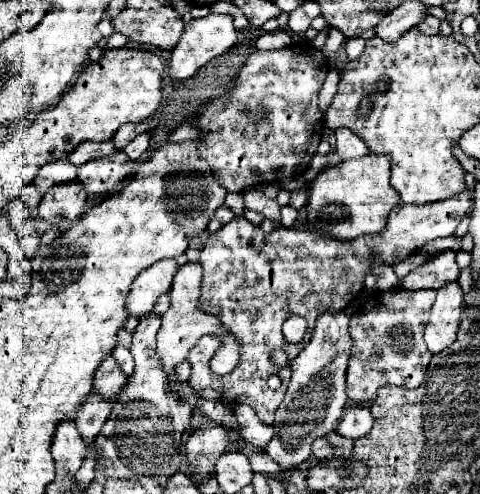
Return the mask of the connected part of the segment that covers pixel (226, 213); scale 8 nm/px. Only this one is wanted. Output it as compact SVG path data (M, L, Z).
M223 204L221 208L217 208L215 210L215 214L213 214L213 218L209 220L209 226L207 226L207 230L213 234L213 232L217 232L221 226L225 226L229 220L233 220L233 212Z

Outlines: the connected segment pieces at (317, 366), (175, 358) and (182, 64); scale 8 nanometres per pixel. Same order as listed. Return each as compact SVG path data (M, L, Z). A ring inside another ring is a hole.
M323 310L319 316L317 316L317 320L315 320L315 330L313 330L313 336L311 336L311 340L309 340L309 344L303 348L303 352L291 362L291 368L293 368L293 376L291 376L291 382L289 382L289 386L287 386L287 394L285 394L285 400L281 402L281 406L277 408L277 412L275 412L275 422L273 422L273 438L267 442L267 446L265 446L265 452L283 468L283 470L287 470L287 468L295 468L295 466L299 466L301 462L305 462L309 456L311 456L311 446L313 446L313 442L315 442L315 438L319 438L319 436L327 436L327 434L331 434L331 432L335 432L335 428L337 428L337 424L339 424L339 420L341 420L341 416L343 416L343 410L345 410L345 406L347 406L347 380L345 380L345 376L347 376L347 362L349 362L349 356L351 356L351 338L349 338L349 330L347 330L347 326L349 326L350 318L347 313L343 312L343 310L339 310L339 312L333 312L333 310Z
M187 262L185 266L179 266L173 286L171 286L171 306L169 310L161 316L161 328L157 332L157 360L163 362L163 372L167 374L167 386L169 392L175 394L181 402L189 404L191 408L199 408L199 404L203 402L203 396L197 394L193 388L189 388L189 382L181 382L177 380L175 368L187 358L189 350L193 348L193 344L203 336L203 334L213 334L219 336L223 342L223 348L227 348L227 354L239 354L241 344L237 344L237 338L231 332L225 332L225 326L221 324L221 320L217 316L209 316L199 308L199 288L201 288L201 264L199 262Z
M207 14L203 18L193 18L191 22L185 24L185 30L181 34L181 40L171 52L171 60L167 66L167 74L175 80L185 80L191 78L201 66L211 62L213 58L225 54L237 44L237 28L233 26L233 16L229 14Z

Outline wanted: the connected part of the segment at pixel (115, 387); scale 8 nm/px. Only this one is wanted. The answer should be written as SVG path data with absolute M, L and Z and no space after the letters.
M111 352L101 362L101 368L97 368L93 388L97 388L97 392L105 392L105 396L107 396L107 394L117 394L123 388L125 382L127 382L127 376L125 376L125 372L121 370L121 366L117 364L117 360Z

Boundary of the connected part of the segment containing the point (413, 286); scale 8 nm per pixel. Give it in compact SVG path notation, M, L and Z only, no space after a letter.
M443 250L435 254L431 260L421 264L417 270L413 270L409 276L401 280L401 288L405 290L421 290L421 288L441 288L445 280L457 280L461 274L457 262L455 262L455 252L453 250Z

